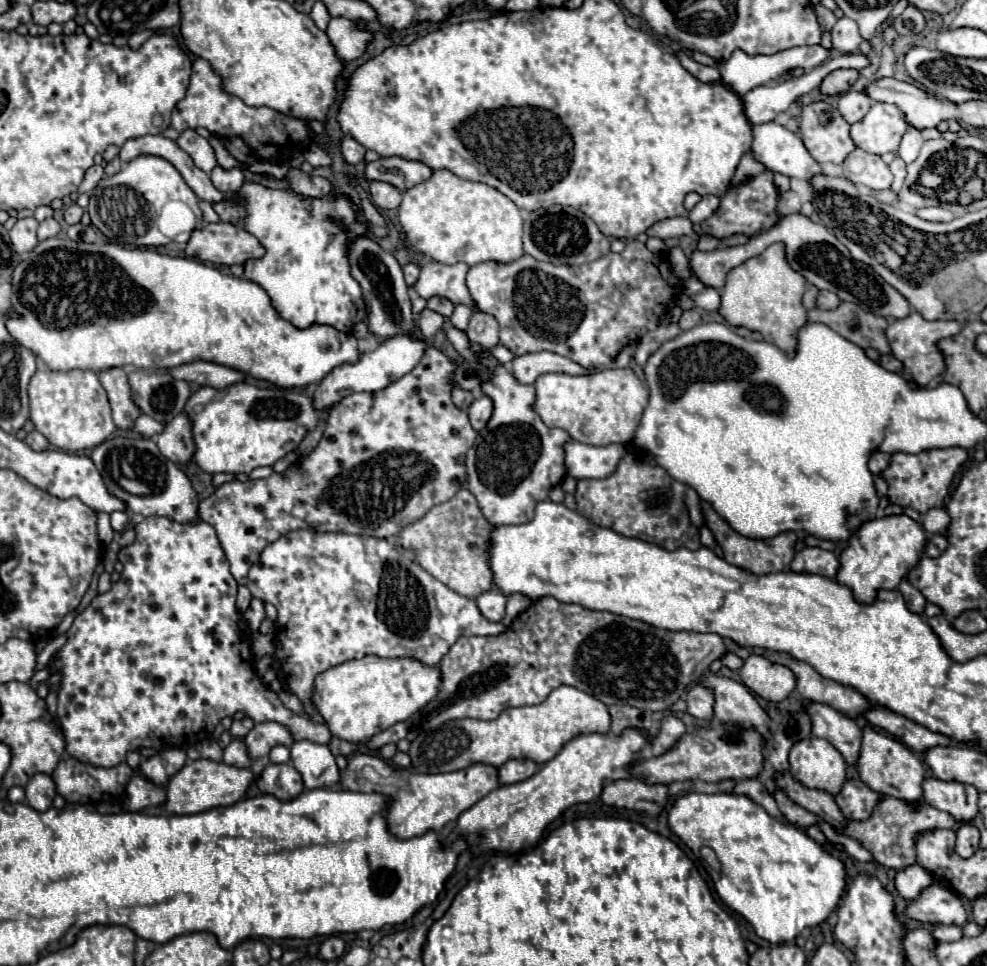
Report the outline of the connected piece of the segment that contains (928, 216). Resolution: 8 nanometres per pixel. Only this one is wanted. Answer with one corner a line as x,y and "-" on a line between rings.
926,207
926,209
920,209
916,215
926,221
952,221
954,219
954,215
942,207

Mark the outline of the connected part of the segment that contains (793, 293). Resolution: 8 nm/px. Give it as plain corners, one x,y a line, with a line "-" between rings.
774,243
764,253
748,259
740,267
732,269
726,277
726,285
720,289
722,305
720,315
734,327
748,327
750,331
762,333
764,341
776,343
788,357
796,355
796,335
806,321
806,307
802,305
802,295
806,291
804,275
792,271
784,255
784,245

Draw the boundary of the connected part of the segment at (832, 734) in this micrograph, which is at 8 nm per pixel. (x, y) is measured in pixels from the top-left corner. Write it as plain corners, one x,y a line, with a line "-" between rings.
812,703
808,713
812,717
812,735
828,739
844,755
846,763
854,767
858,763
862,745
862,729
856,725
856,721
840,715
840,711
824,703

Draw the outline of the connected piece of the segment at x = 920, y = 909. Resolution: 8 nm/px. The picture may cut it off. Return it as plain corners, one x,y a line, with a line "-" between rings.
930,885
922,895
912,901
906,909
906,915
922,923
954,923
964,925
968,921
968,911
960,895
948,887

